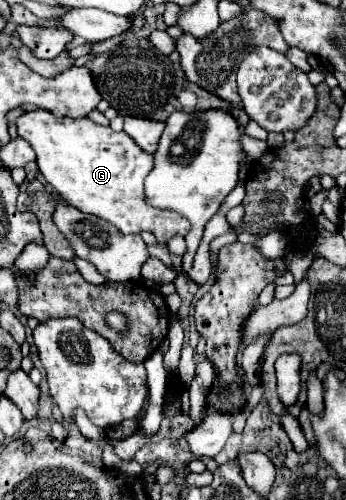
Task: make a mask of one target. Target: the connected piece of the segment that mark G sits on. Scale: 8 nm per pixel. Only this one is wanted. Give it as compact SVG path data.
M40 108L22 114L16 124L18 134L34 148L44 180L78 210L104 218L124 234L148 230L160 246L168 246L172 236L188 234L190 222L184 216L146 204L144 178L154 168L154 156L144 152L126 132L114 132L88 118L60 118Z

